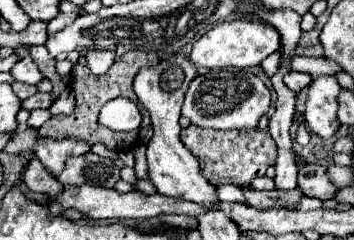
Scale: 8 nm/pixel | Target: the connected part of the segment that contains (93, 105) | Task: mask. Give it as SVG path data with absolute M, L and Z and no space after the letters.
M132 50L132 52L116 58L112 68L104 76L94 76L88 66L76 64L74 70L72 70L72 90L76 94L76 110L74 110L74 114L72 116L64 116L64 114L52 116L38 132L46 134L48 138L70 138L70 136L76 136L76 138L82 138L82 140L92 142L92 144L102 142L112 150L116 150L116 148L126 148L126 150L132 148L132 144L136 142L136 134L134 132L114 132L114 130L104 128L102 124L98 124L98 112L100 112L102 104L106 104L108 100L112 100L116 96L124 96L124 98L136 102L136 94L132 92L132 78L142 66L154 66L156 62L158 62L158 56L154 52L148 54L148 52Z

